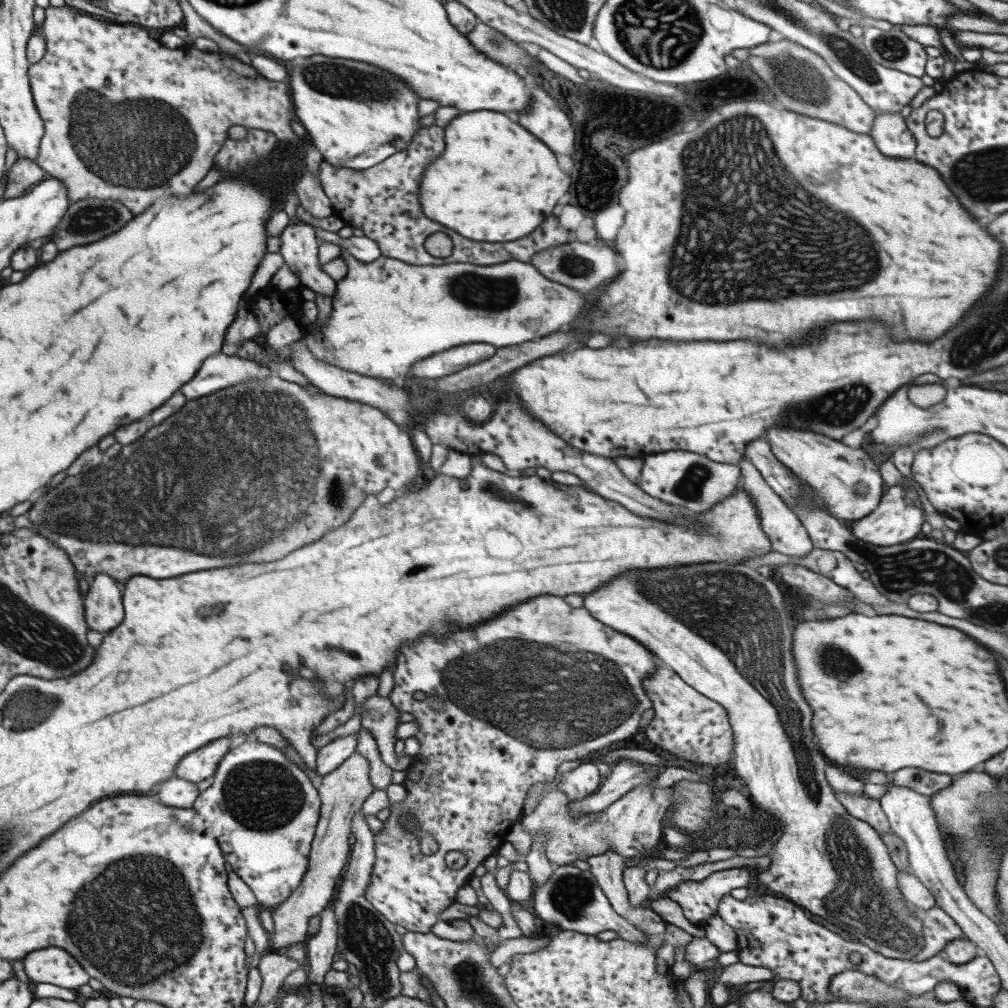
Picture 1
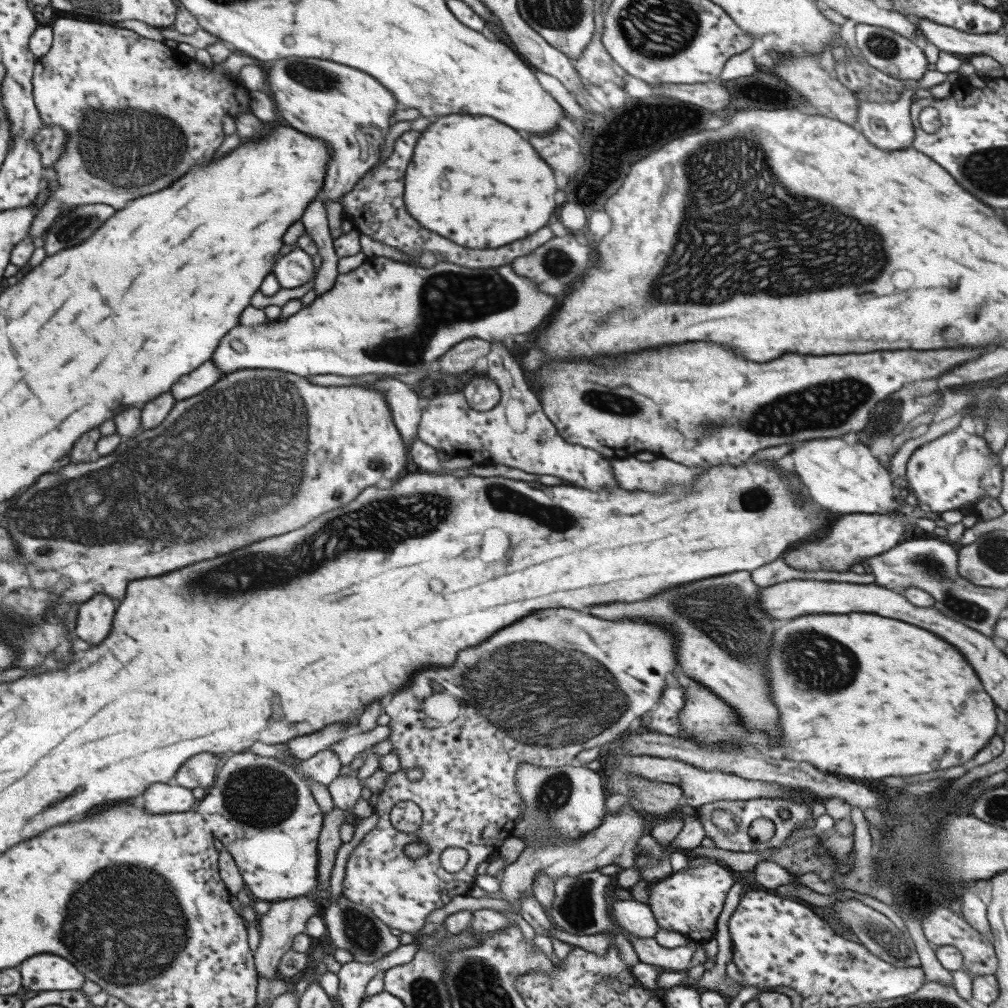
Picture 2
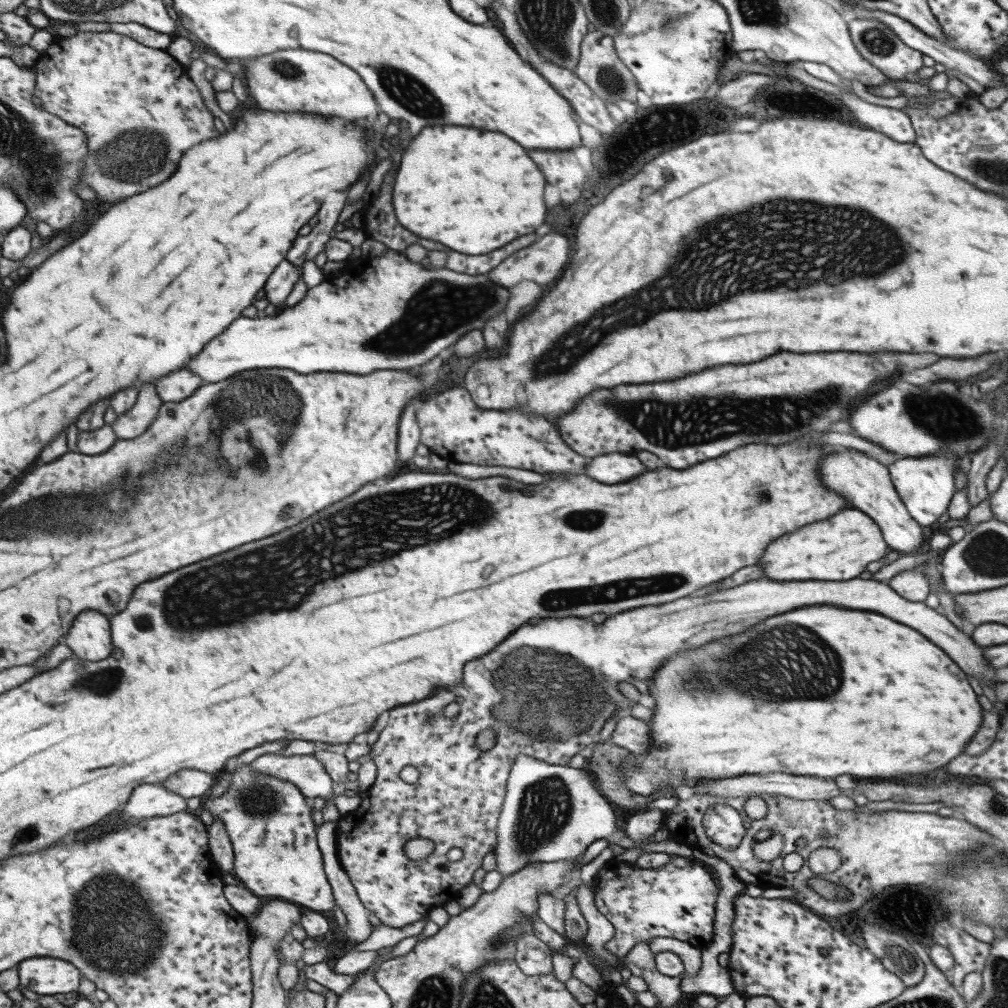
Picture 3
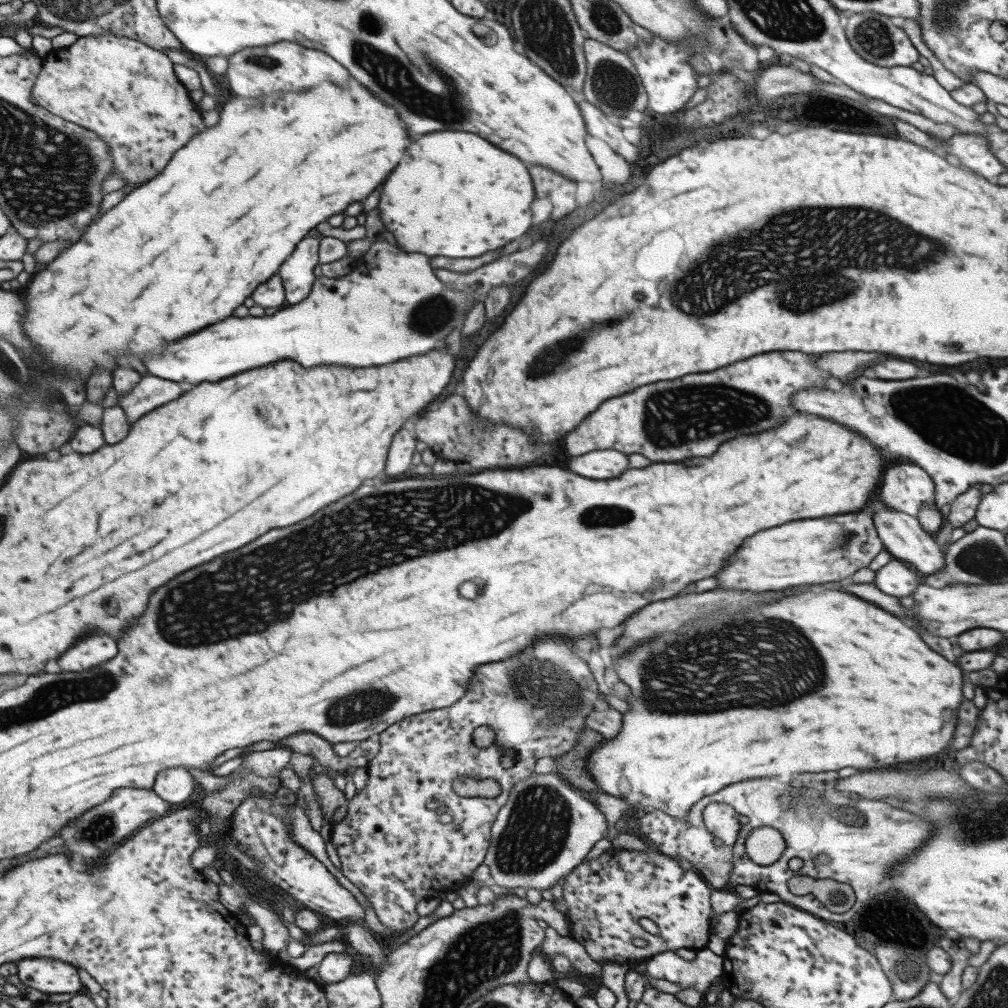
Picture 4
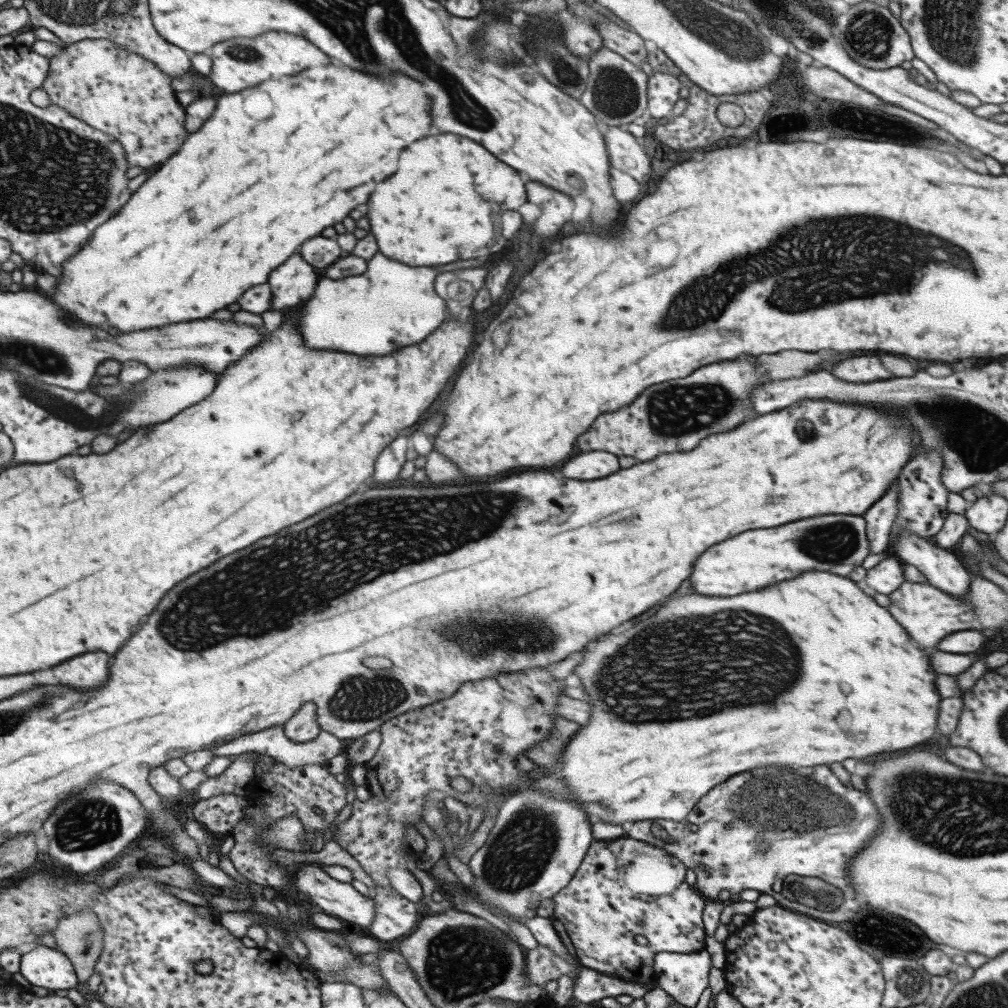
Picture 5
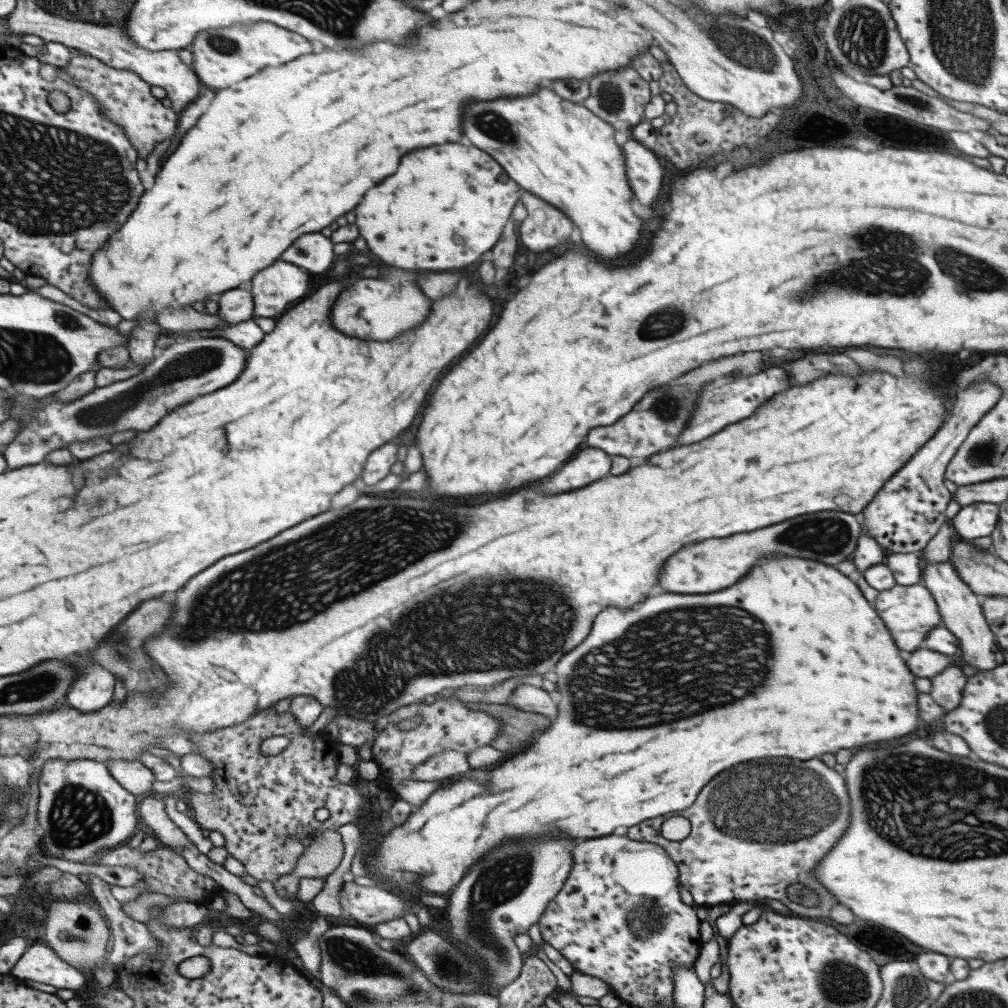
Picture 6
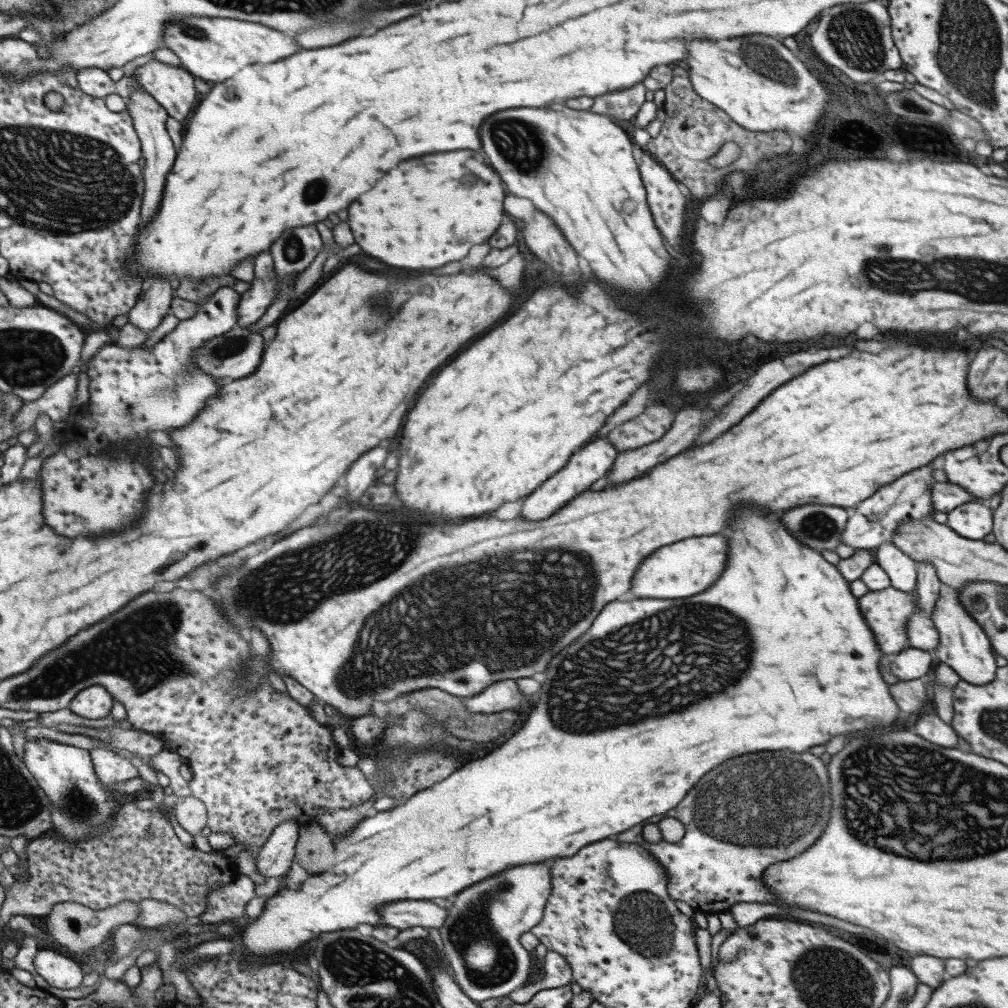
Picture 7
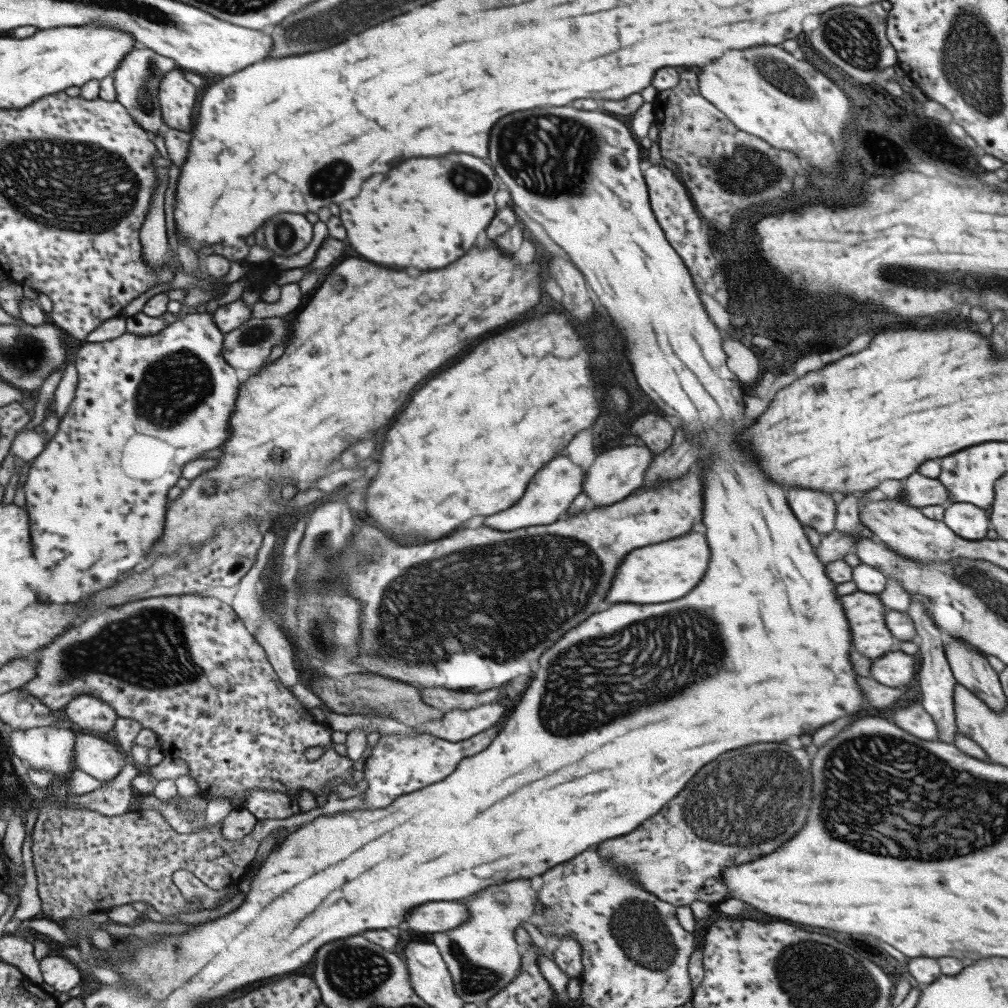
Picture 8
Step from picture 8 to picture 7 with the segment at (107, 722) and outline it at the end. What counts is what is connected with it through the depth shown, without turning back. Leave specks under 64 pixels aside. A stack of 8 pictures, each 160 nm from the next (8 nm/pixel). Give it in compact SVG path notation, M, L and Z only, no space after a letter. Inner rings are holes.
M93 685L81 691L69 708L85 719L103 719L110 714L112 696L99 685Z

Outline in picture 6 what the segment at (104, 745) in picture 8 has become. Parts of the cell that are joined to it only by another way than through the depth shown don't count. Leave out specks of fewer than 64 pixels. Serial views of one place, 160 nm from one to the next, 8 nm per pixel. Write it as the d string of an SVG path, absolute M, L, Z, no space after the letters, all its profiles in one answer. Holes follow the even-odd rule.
M108 760L106 767L112 777L129 793L137 795L152 788L152 769L137 760Z

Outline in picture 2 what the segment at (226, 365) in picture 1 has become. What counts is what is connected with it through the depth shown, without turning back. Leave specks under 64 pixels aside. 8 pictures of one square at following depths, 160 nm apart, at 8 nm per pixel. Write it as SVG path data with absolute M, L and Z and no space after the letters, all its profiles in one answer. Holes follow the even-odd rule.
M207 360L205 364L201 364L193 372L181 376L175 384L171 385L169 391L174 396L175 401L185 400L186 398L203 392L203 390L215 384L223 376L217 368L213 368L213 362Z

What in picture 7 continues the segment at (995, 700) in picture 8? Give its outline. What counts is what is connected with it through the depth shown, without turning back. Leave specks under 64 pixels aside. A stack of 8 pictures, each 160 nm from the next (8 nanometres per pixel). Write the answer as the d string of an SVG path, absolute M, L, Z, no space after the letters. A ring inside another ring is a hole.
M941 584L938 588L938 596L934 601L930 619L937 629L939 637L937 648L933 648L937 656L936 660L952 668L966 683L981 686L991 682L996 671L996 655L983 629L961 606L958 590Z

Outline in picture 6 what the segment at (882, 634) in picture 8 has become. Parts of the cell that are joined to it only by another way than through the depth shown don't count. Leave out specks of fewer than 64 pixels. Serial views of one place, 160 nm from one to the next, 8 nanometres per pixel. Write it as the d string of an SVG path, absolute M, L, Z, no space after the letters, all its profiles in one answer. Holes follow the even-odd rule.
M921 583L911 584L911 586L894 585L887 590L878 591L873 608L887 627L897 648L907 650L907 652L917 650L927 633L942 624L936 602Z

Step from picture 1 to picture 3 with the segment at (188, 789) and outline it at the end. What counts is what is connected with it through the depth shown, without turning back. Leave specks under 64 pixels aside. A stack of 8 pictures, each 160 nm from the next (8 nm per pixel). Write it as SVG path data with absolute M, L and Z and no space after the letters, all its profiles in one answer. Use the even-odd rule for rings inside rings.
M160 783L142 784L136 787L127 803L119 809L121 820L123 820L123 812L125 812L125 822L129 818L135 818L135 820L152 819L187 810L185 800L181 796L165 790Z

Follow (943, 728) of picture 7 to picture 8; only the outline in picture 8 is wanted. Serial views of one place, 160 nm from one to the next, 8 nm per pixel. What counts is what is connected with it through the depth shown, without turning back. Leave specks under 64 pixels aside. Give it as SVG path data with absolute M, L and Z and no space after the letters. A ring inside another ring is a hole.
M919 704L897 708L891 713L891 722L921 740L938 740L938 726Z

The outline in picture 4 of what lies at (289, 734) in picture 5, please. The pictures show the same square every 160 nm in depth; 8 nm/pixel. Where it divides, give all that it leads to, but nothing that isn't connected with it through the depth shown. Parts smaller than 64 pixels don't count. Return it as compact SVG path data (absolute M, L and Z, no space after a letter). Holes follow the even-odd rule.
M297 732L279 740L277 745L289 747L293 752L299 754L308 754L316 760L318 765L337 770L339 773L343 772L345 764L341 762L341 757L333 752L331 744L312 732Z

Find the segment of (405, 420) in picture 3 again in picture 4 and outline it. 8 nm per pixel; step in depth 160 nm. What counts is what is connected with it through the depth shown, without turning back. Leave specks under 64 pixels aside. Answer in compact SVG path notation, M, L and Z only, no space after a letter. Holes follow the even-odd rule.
M399 429L393 435L384 466L384 473L387 476L397 476L407 472L411 466L411 456L415 451L416 438L411 436L409 431Z

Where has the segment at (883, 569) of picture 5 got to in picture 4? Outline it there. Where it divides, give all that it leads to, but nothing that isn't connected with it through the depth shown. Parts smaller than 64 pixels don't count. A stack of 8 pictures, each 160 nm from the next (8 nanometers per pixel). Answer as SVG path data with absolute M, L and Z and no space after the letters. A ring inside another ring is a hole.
M891 558L874 573L875 578L871 584L883 594L897 598L912 596L921 577L921 574L911 566L895 558Z

